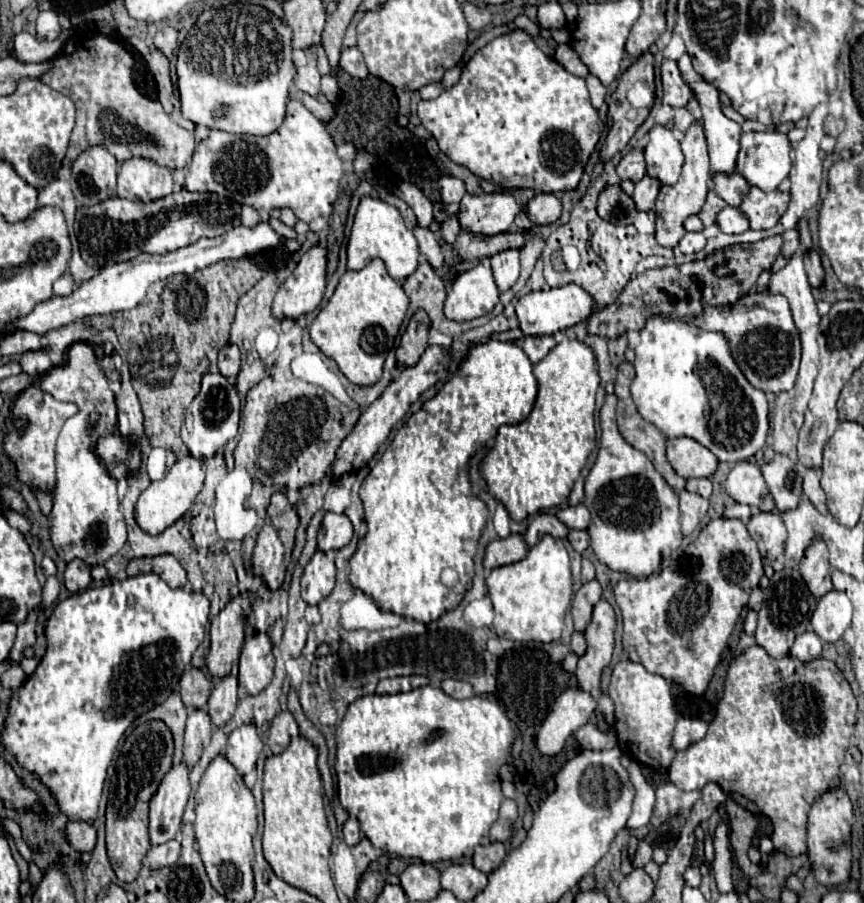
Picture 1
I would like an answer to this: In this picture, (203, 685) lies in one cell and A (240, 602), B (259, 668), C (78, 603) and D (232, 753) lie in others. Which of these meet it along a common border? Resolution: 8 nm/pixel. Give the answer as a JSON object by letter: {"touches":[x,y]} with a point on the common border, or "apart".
{"A":{"touches":[207,673]},"B":"apart","C":{"touches":[181,676]},"D":"apart"}

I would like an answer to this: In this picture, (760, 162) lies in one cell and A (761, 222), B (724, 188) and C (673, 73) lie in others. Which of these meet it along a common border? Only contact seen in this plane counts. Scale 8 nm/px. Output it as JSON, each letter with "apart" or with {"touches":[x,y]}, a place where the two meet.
{"A":{"touches":[762,189]},"B":{"touches":[744,177]},"C":"apart"}

